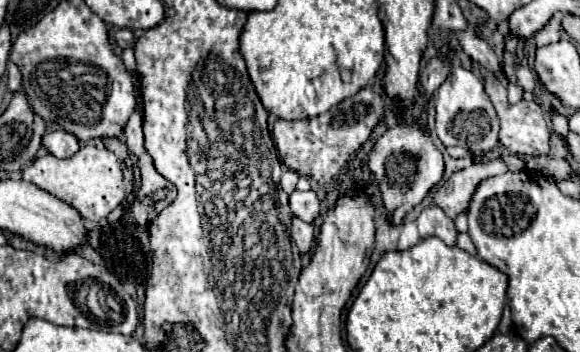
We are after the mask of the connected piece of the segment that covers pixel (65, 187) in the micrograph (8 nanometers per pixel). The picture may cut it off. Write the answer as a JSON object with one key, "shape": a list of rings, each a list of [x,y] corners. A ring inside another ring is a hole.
{"shape":[[[83,145],[73,157],[57,159],[53,155],[37,157],[29,167],[23,169],[23,179],[35,183],[47,193],[71,203],[79,209],[83,219],[101,221],[125,199],[125,185],[119,159],[105,147]]]}

